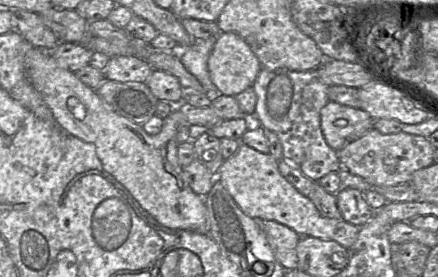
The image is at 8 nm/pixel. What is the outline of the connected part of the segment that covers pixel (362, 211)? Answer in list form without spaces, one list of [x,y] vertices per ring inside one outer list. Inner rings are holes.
[[[343,186],[335,196],[338,210],[346,222],[362,226],[373,216],[374,210],[365,200],[363,192]]]

